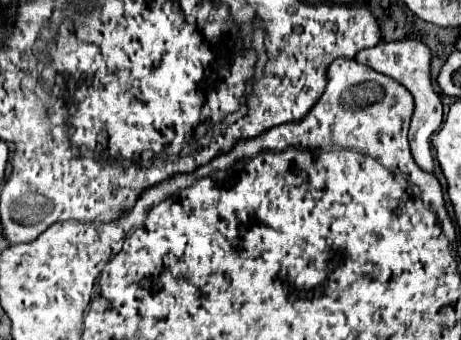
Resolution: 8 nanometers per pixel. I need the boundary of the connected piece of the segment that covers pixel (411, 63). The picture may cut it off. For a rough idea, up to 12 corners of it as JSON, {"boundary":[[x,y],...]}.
{"boundary":[[415,39],[363,49],[357,63],[399,81],[415,99],[409,145],[433,171],[431,135],[443,105],[431,49]]}

